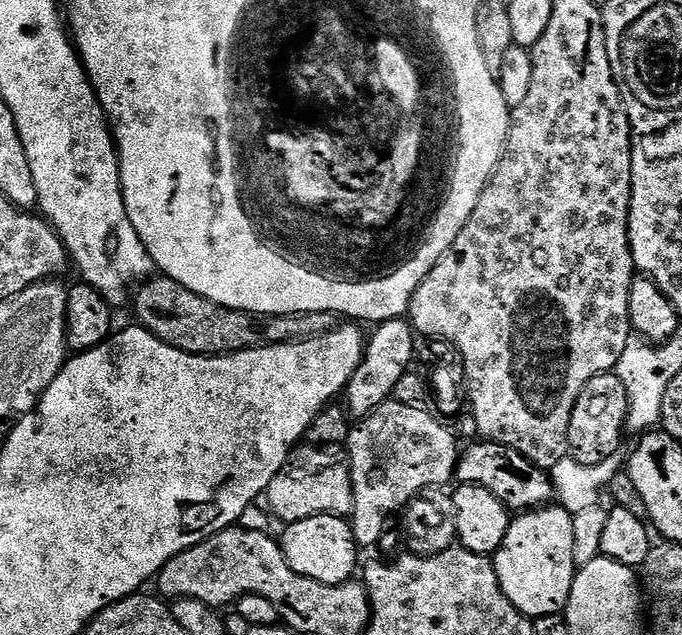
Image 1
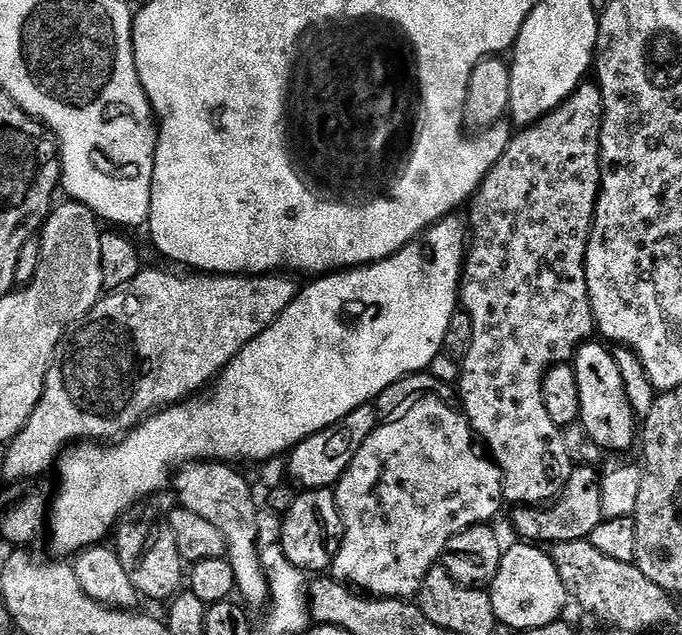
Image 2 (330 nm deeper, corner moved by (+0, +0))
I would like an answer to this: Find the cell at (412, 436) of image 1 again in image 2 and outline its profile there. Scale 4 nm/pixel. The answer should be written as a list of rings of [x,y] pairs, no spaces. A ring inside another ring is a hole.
[[[428,396],[424,399],[424,403],[416,404],[414,410],[410,410],[410,414],[397,420],[381,423],[370,434],[370,438],[366,438],[366,442],[362,442],[358,454],[354,454],[350,466],[336,481],[334,495],[340,511],[340,521],[344,527],[344,536],[340,540],[338,554],[332,560],[331,579],[338,580],[340,583],[348,585],[349,588],[359,590],[372,598],[411,601],[419,595],[427,572],[437,566],[446,550],[446,542],[450,542],[450,538],[454,538],[454,534],[472,528],[475,524],[488,524],[499,514],[500,504],[505,503],[504,476],[500,473],[500,468],[495,460],[487,455],[480,456],[479,450],[476,449],[477,441],[474,439],[474,433],[471,426],[468,425],[467,419],[457,409],[456,413],[450,405],[444,403],[448,402],[434,396]]]

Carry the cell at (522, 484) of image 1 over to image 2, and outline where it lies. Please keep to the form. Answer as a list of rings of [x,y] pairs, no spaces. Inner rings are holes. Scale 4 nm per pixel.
[[[592,466],[573,467],[568,484],[555,502],[547,506],[516,506],[512,511],[512,524],[517,537],[528,542],[544,542],[549,545],[558,542],[574,542],[591,537],[593,530],[605,519],[602,514],[601,473]]]

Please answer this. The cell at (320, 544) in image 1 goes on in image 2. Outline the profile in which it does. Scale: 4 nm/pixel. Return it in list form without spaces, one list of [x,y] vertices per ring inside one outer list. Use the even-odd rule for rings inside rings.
[[[314,488],[299,493],[290,506],[290,510],[283,513],[284,529],[280,535],[280,548],[286,558],[305,574],[320,574],[323,570],[331,569],[332,560],[340,549],[340,540],[344,536],[344,527],[340,521],[340,511],[336,505],[336,497],[327,488]]]

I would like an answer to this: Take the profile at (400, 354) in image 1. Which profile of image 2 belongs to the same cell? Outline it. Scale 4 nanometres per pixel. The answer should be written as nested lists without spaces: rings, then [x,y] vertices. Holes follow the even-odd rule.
[[[371,403],[363,404],[358,410],[346,414],[346,418],[342,418],[337,424],[332,424],[326,430],[306,438],[298,447],[293,448],[286,460],[287,475],[292,475],[291,479],[304,490],[331,489],[350,466],[354,454],[358,454],[362,442],[370,438],[370,434],[377,426],[375,407]]]

